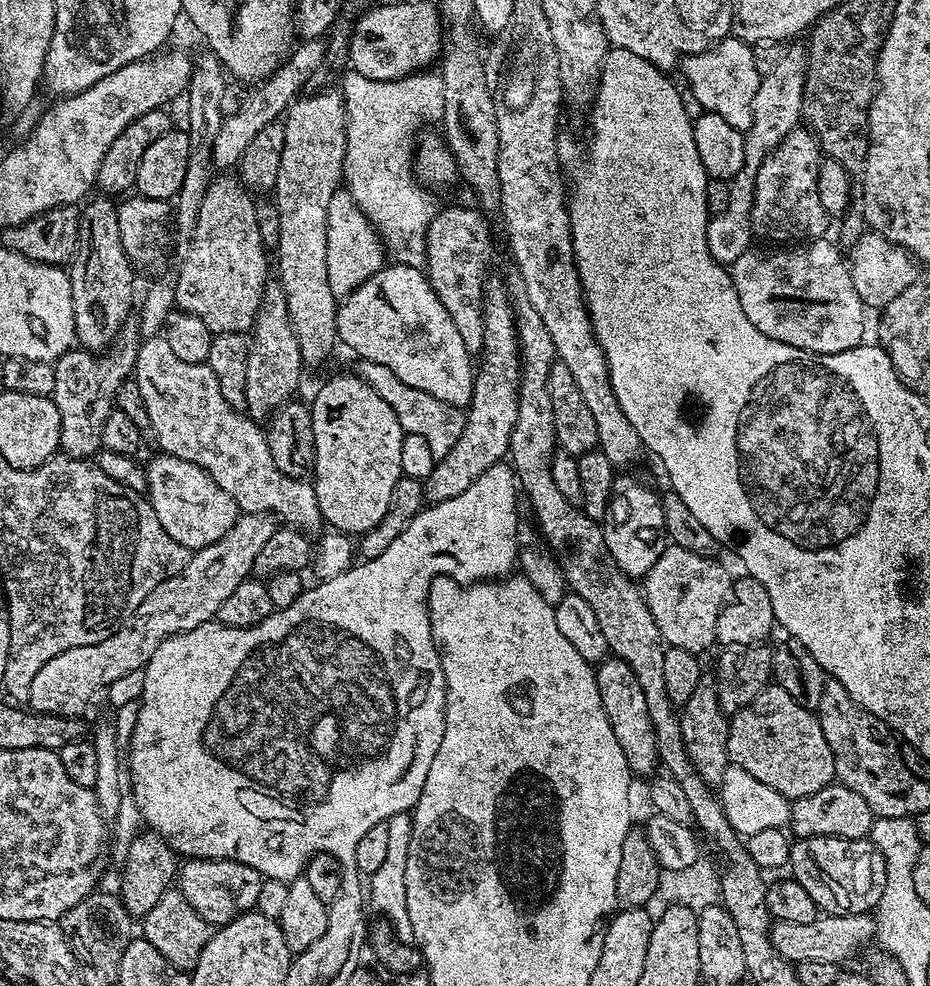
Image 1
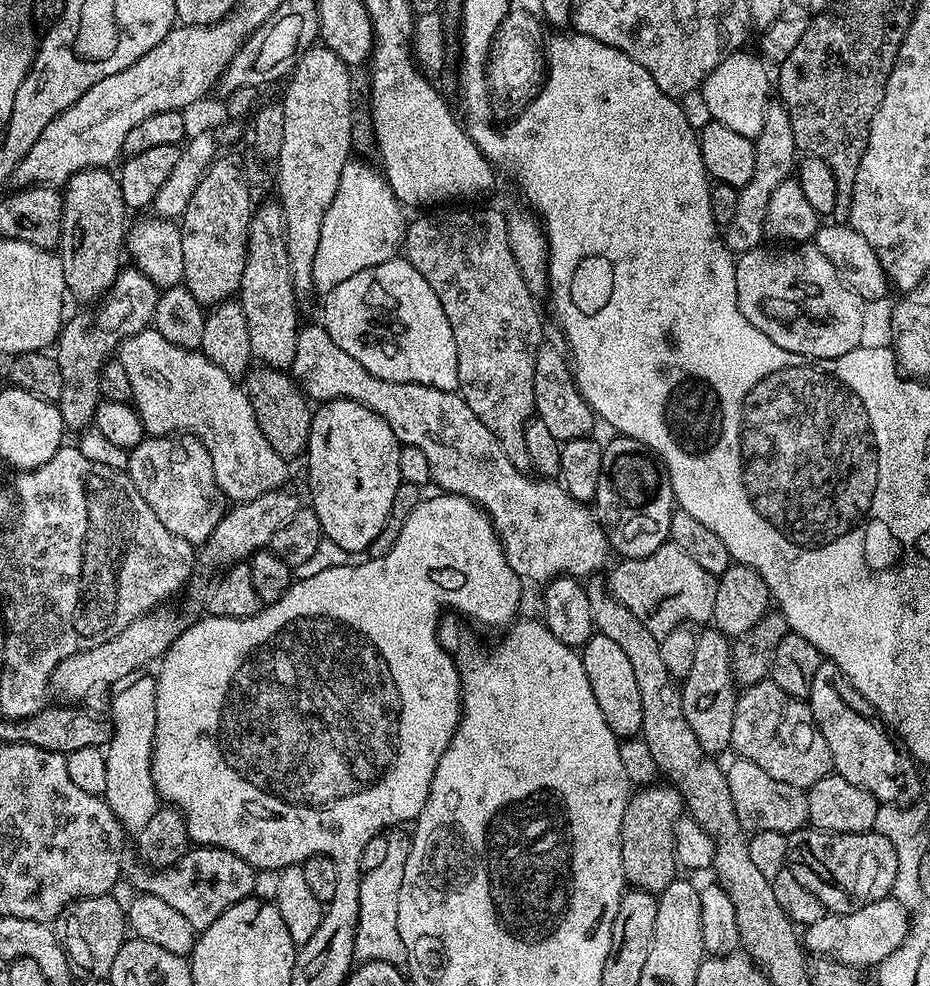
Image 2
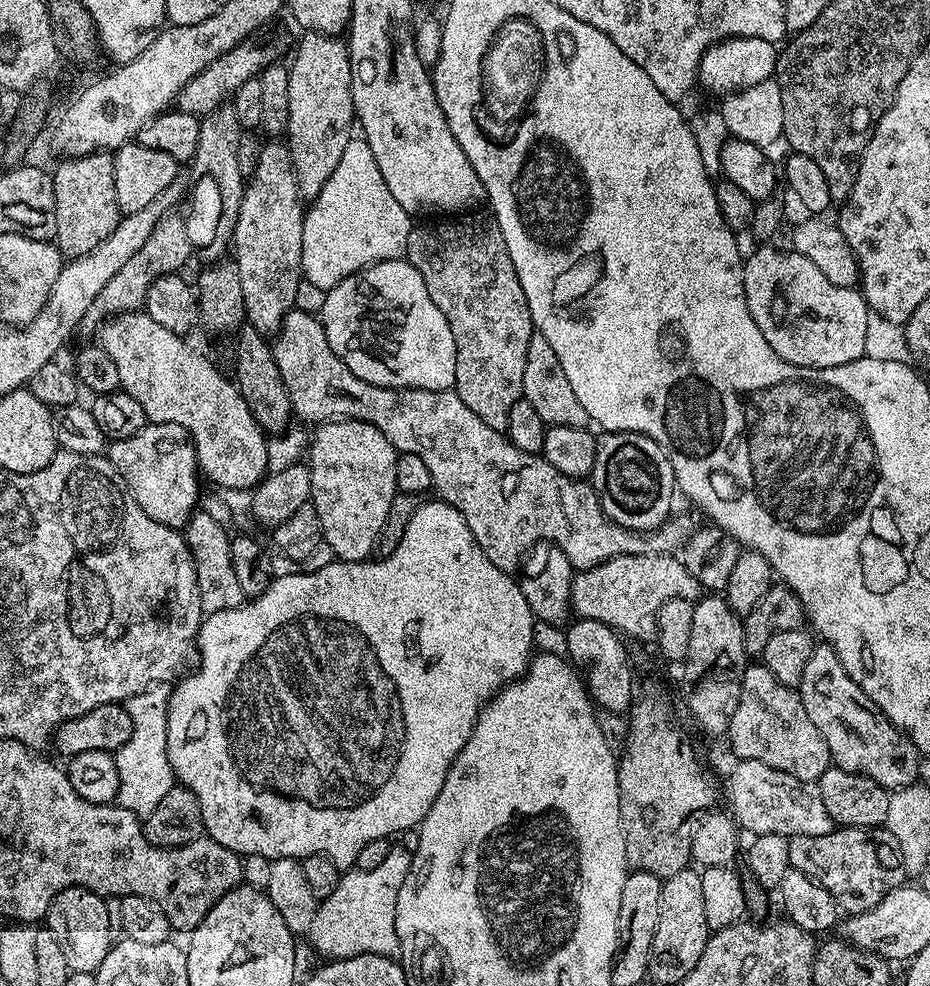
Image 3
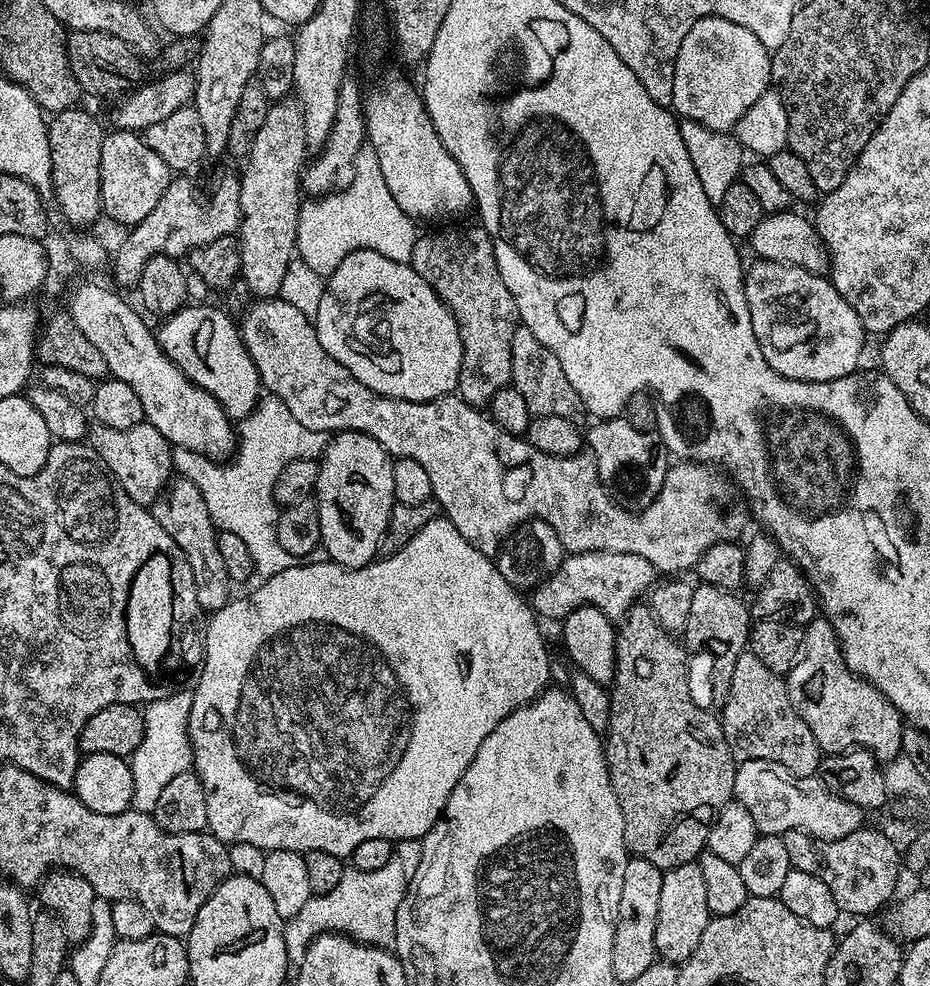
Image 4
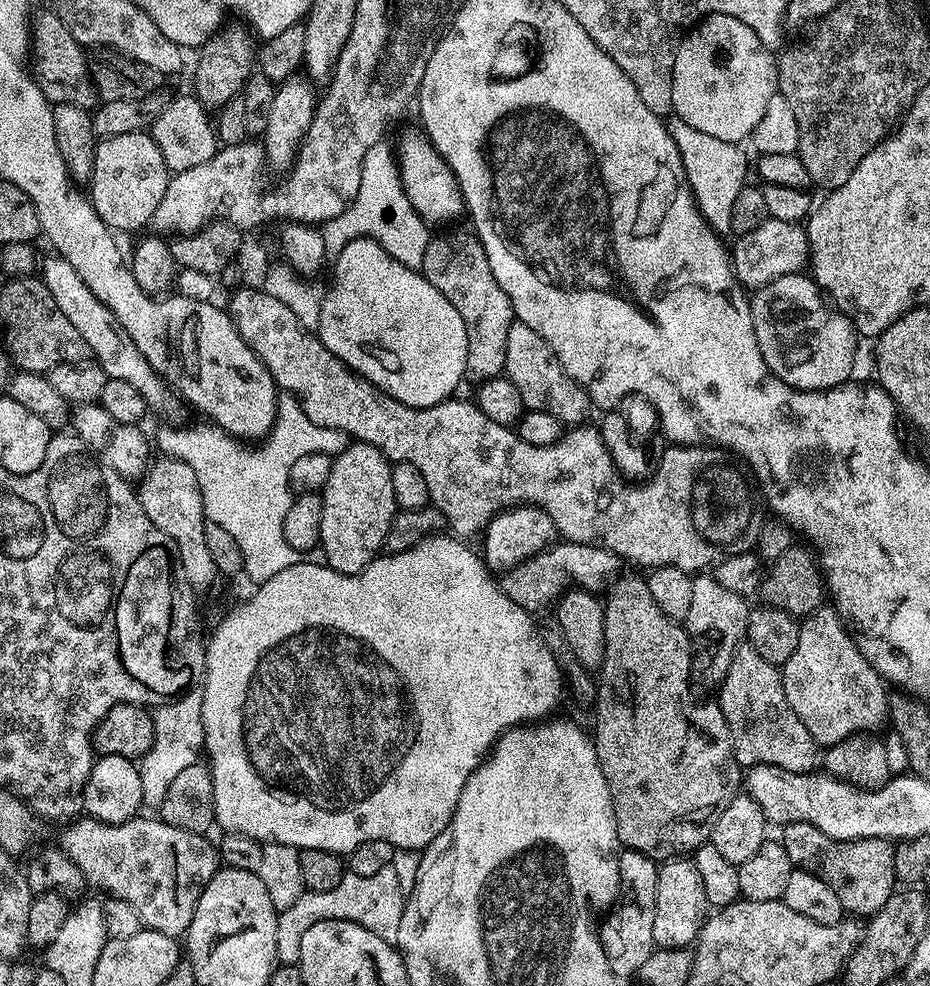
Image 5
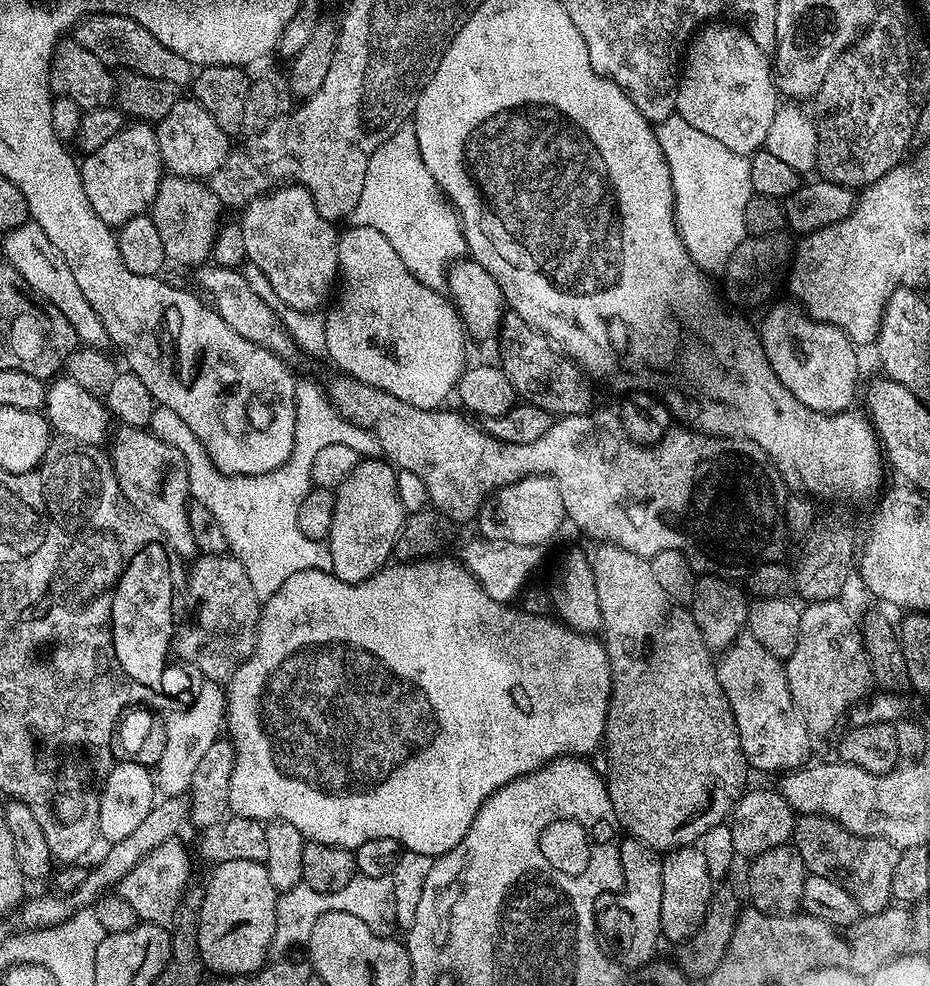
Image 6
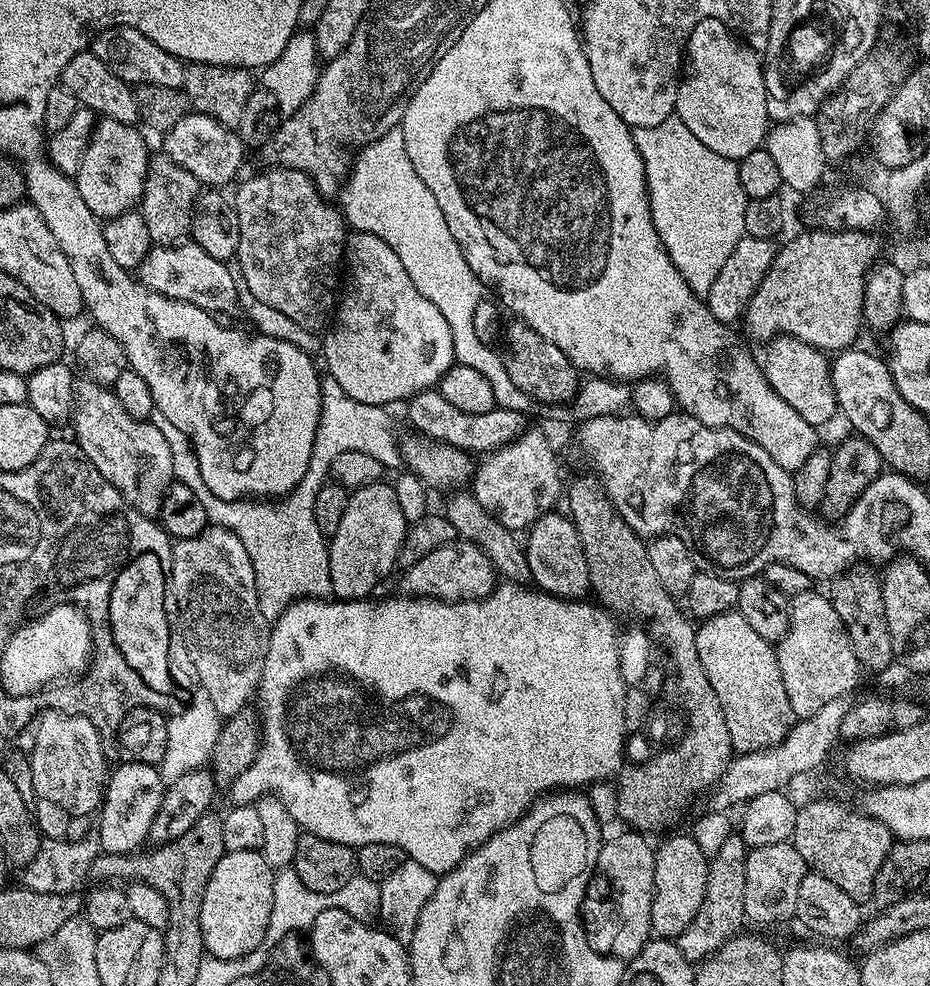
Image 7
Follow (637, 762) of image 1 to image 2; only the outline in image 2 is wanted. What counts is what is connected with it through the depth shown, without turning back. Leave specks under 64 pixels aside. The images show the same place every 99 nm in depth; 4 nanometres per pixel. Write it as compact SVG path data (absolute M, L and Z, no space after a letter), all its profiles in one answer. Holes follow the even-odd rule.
M593 634L584 643L580 652L582 666L586 666L586 678L590 678L590 690L594 690L594 698L602 710L602 718L606 718L606 726L617 738L636 738L641 735L642 726L642 690L638 690L638 677L622 651L611 640L599 634Z

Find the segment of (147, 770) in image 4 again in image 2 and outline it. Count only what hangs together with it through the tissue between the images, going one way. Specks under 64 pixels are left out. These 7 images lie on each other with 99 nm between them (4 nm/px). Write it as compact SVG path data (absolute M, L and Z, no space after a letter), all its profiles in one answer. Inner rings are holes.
M140 674L129 679L119 689L121 692L113 698L112 712L110 711L112 738L108 741L104 752L106 790L102 799L110 806L110 810L114 810L114 818L118 818L118 822L128 834L140 832L142 826L146 826L146 821L156 813L156 809L162 804L160 795L156 793L152 777L152 747L154 746L154 726L156 725L156 682L151 675L149 677L144 675Z

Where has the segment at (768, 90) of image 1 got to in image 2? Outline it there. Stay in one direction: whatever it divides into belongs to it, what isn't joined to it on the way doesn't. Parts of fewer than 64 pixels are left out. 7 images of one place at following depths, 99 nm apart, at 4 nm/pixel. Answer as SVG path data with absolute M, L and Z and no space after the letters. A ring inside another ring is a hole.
M776 102L771 105L766 114L764 128L754 140L756 153L754 154L754 178L745 188L739 189L738 214L729 224L723 225L722 235L724 245L734 254L749 252L761 247L765 243L764 223L766 210L770 206L770 198L774 190L783 180L793 175L798 164L798 149L794 142L794 130L790 130L790 118L783 104Z

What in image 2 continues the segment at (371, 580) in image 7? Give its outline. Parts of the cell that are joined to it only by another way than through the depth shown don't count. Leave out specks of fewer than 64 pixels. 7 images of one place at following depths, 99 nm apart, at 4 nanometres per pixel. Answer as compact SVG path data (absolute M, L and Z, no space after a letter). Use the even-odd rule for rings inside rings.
M325 400L313 411L308 439L308 492L312 495L310 507L318 514L320 531L332 544L344 552L367 553L370 542L378 538L382 526L394 506L394 494L401 484L398 474L398 454L401 443L394 430L374 410L353 400Z

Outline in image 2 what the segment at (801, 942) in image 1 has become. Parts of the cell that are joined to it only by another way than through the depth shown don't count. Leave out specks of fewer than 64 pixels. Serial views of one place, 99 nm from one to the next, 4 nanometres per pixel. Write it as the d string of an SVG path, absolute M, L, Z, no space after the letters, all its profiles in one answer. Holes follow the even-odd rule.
M885 898L870 902L870 906L862 906L862 910L833 912L818 918L818 922L803 929L802 943L812 956L828 956L843 964L867 970L890 958L890 954L894 954L894 950L902 946L909 931L908 912L896 900Z

